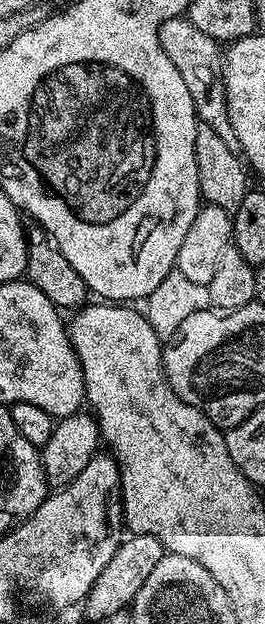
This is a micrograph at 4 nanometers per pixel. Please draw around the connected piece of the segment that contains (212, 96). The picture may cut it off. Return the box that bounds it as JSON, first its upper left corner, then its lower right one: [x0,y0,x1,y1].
[157,16,237,150]

